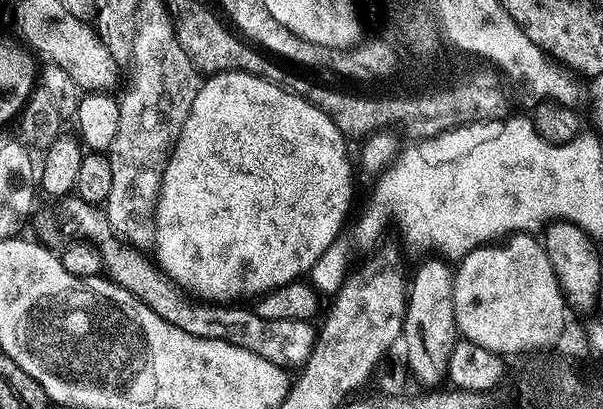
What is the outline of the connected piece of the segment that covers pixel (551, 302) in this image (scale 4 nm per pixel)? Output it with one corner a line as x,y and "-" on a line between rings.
517,233
503,241
493,241
474,249
459,260
455,268
454,317
457,332
474,345
482,345
482,349
490,349
498,356
540,353
543,347
554,346
564,331
564,311
566,304
558,277
554,277
550,257
546,257
543,242
535,234

